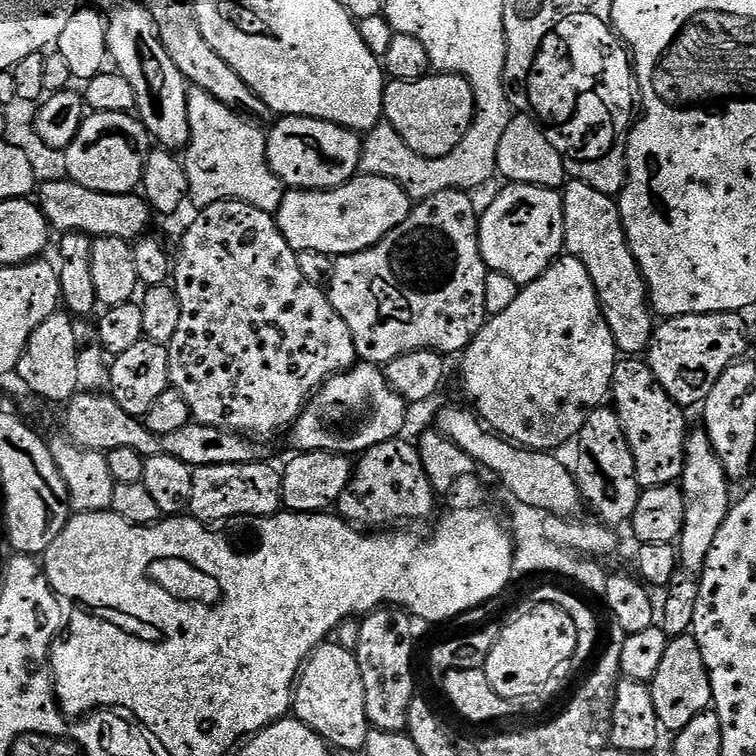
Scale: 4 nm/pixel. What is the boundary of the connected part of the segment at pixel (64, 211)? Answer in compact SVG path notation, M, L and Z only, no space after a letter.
M48 180L39 185L38 203L40 211L57 233L85 232L93 238L101 236L117 236L129 242L143 237L148 223L154 219L154 213L143 195L123 192L122 194L102 194L94 190L86 190L86 186L78 186L73 180Z

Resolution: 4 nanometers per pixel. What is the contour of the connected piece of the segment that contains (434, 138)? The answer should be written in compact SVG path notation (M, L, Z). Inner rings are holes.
M429 74L414 82L398 82L384 85L383 119L400 135L409 153L425 160L437 160L450 154L469 135L472 115L478 109L472 88L460 76Z

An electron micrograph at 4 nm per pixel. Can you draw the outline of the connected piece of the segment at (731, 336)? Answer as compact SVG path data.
M711 312L710 314L690 314L689 316L673 316L655 325L652 341L648 343L646 363L654 378L670 394L670 398L681 408L691 409L691 404L703 405L705 398L710 394L714 382L722 378L722 374L748 348L748 332L744 329L745 317L739 312Z

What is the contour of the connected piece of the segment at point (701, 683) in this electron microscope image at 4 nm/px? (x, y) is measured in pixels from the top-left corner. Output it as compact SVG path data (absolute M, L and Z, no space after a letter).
M691 634L669 639L666 654L658 666L658 674L654 674L650 681L650 687L654 698L654 710L665 733L680 732L694 718L698 718L698 714L709 711L712 702L710 678L706 662L702 662L702 650L698 650L698 642Z

